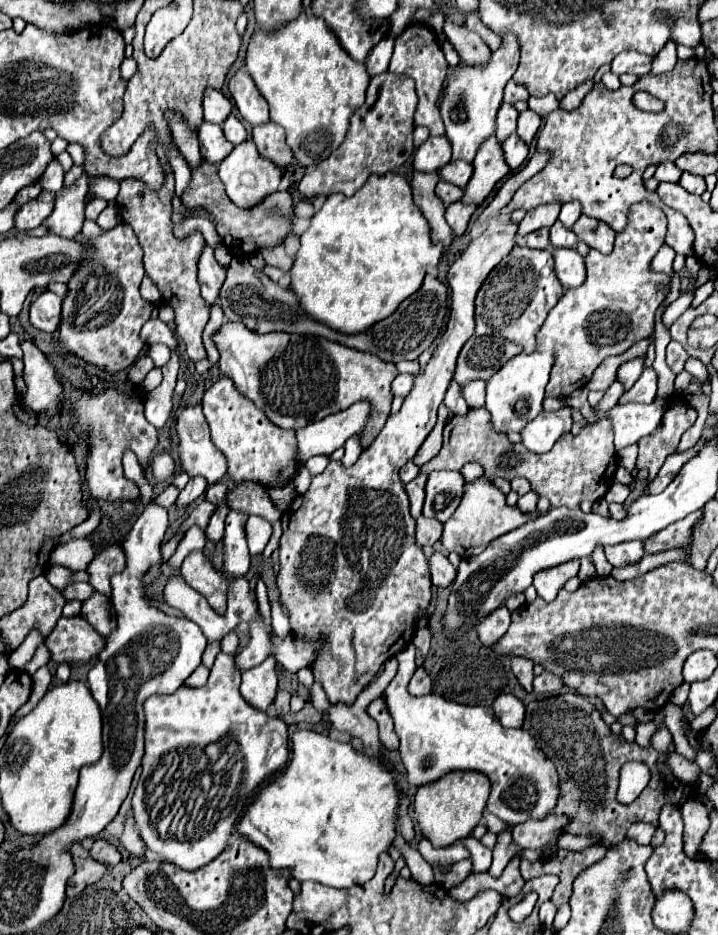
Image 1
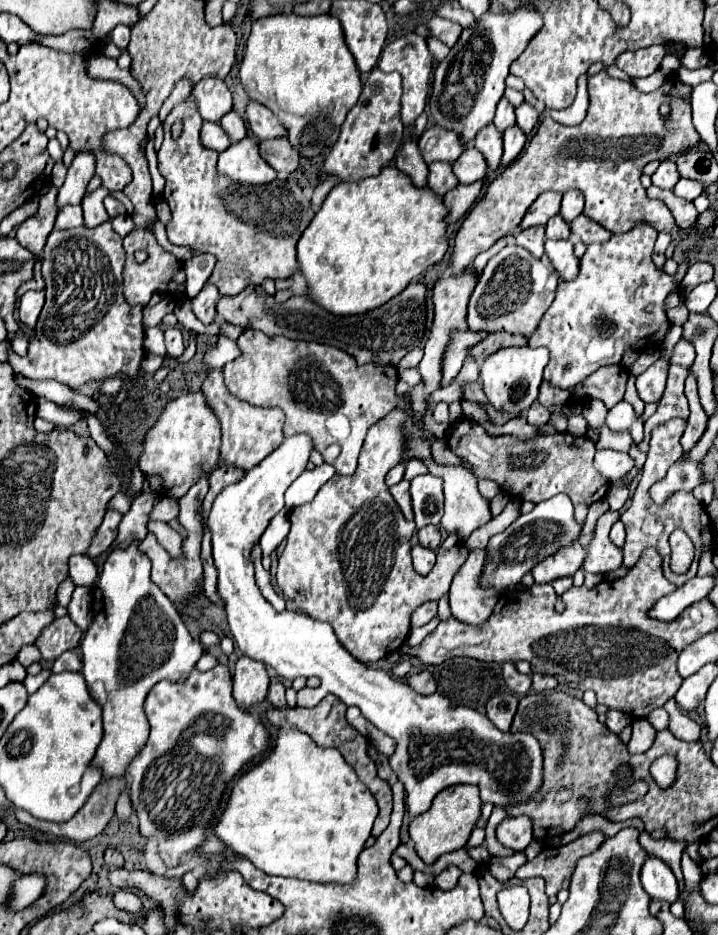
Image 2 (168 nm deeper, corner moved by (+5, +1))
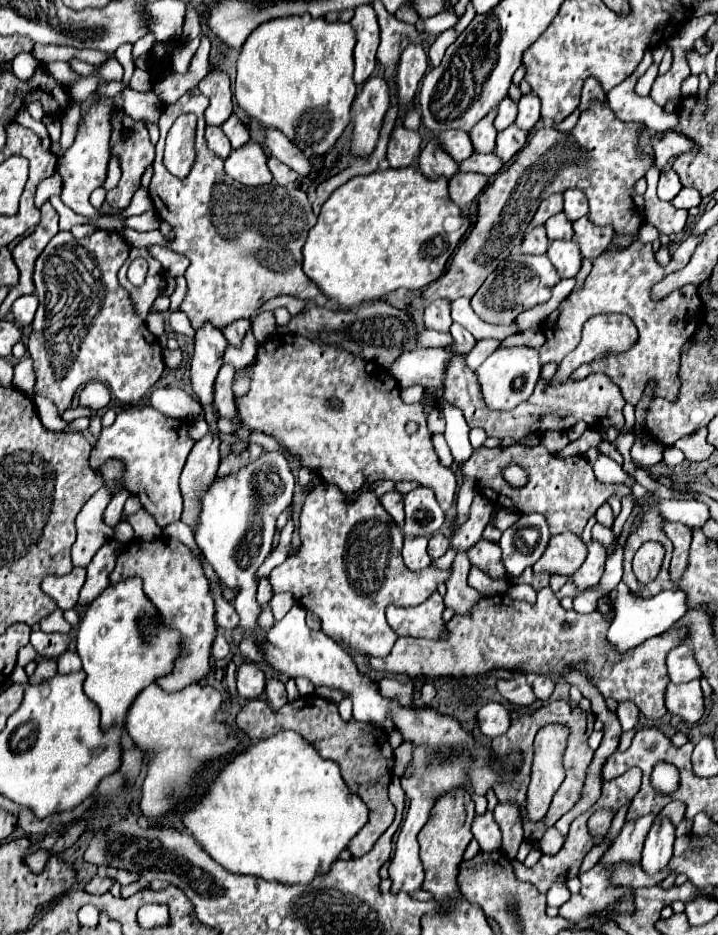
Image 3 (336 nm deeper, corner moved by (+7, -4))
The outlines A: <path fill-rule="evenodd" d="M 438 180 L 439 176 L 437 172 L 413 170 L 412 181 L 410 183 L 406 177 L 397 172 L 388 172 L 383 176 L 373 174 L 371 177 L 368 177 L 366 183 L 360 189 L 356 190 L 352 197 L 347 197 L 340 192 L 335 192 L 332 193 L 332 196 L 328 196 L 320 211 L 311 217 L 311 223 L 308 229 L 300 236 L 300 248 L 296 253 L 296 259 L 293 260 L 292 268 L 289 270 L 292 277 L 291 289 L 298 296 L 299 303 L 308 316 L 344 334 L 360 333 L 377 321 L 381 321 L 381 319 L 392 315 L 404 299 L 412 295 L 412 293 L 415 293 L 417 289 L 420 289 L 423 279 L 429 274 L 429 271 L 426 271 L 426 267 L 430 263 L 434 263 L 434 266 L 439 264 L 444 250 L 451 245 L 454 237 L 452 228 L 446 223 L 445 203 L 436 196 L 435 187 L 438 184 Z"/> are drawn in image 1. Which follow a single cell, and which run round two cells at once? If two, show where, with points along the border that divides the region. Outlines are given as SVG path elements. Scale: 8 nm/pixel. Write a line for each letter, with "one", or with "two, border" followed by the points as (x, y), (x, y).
A: two, border (409, 183), (412, 200), (429, 225), (430, 238), (435, 242), (438, 241), (444, 249)

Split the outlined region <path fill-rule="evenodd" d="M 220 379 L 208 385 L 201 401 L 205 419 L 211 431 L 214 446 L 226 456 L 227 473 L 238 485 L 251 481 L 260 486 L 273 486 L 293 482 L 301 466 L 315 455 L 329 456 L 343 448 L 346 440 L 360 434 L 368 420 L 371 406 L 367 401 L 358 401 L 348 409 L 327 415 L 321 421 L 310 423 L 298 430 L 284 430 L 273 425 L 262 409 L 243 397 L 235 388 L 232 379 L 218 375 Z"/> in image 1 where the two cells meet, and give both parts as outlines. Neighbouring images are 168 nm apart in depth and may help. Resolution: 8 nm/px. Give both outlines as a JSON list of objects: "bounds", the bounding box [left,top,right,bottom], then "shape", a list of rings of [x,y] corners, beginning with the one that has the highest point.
[{"bounds":[201,375,299,486],"shape":[[[218,375],[220,379],[211,387],[208,385],[201,401],[205,419],[211,431],[214,446],[226,456],[227,473],[238,485],[251,481],[260,486],[273,486],[293,482],[299,470],[295,462],[295,430],[284,430],[273,425],[262,409],[243,397],[235,388],[232,379]]]},{"bounds":[295,401,370,467],"shape":[[[358,401],[344,411],[327,415],[321,421],[295,430],[295,462],[301,467],[315,455],[329,456],[337,449],[343,448],[349,437],[361,433],[370,409],[367,401]]]}]

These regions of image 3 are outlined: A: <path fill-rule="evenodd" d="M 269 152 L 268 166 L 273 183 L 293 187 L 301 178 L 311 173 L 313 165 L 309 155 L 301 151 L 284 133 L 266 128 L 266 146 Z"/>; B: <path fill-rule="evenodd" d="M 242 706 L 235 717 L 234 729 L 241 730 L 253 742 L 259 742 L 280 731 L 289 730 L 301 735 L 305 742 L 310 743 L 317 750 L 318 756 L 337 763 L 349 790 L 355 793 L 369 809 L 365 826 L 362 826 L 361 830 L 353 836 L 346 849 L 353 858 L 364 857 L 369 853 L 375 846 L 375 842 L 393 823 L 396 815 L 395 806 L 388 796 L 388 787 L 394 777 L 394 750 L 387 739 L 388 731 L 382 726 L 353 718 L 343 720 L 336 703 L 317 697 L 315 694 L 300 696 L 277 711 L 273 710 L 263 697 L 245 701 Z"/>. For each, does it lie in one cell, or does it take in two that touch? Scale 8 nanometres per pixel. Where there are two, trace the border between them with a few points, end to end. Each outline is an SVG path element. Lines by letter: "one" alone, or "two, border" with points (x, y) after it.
A: two, border (269, 155), (276, 157), (286, 164), (300, 178)
B: one

